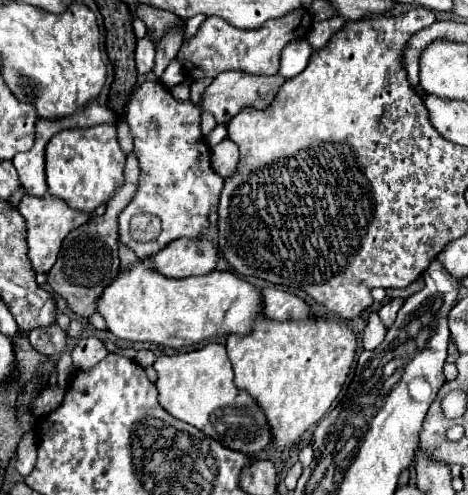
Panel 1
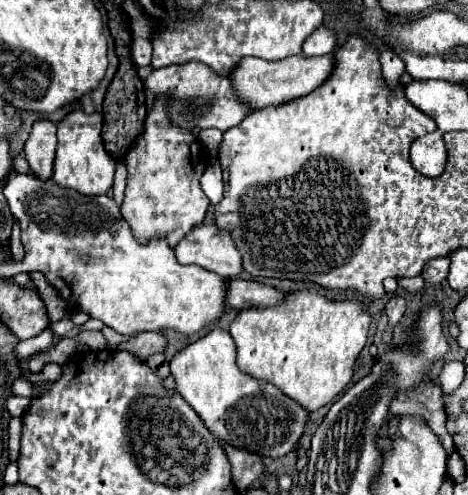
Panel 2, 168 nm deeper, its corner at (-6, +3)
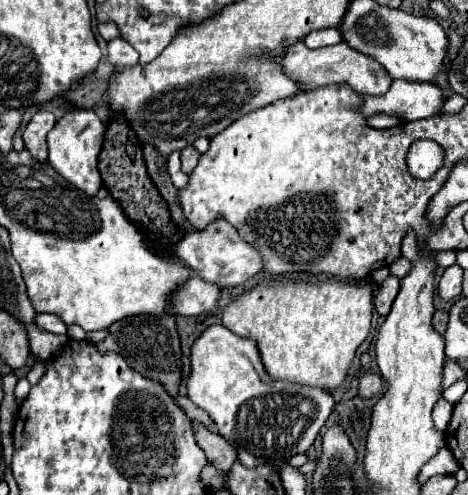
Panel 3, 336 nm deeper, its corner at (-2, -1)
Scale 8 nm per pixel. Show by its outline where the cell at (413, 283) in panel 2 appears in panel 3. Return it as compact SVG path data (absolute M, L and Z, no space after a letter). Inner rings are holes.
M400 257L398 261L394 261L394 263L390 265L390 273L392 273L392 275L396 275L398 279L402 279L402 277L410 271L410 265L412 265L410 261L406 261L404 257Z

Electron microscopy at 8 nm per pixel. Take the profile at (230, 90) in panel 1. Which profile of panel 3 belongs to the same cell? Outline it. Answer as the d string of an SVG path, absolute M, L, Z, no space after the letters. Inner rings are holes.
M344 41L332 47L322 47L322 49L308 49L304 43L298 43L288 49L288 53L282 59L282 67L286 75L294 77L306 91L324 87L324 85L348 85L354 91L362 95L384 95L390 89L388 83L388 73L384 67L370 59L368 55L348 47Z

